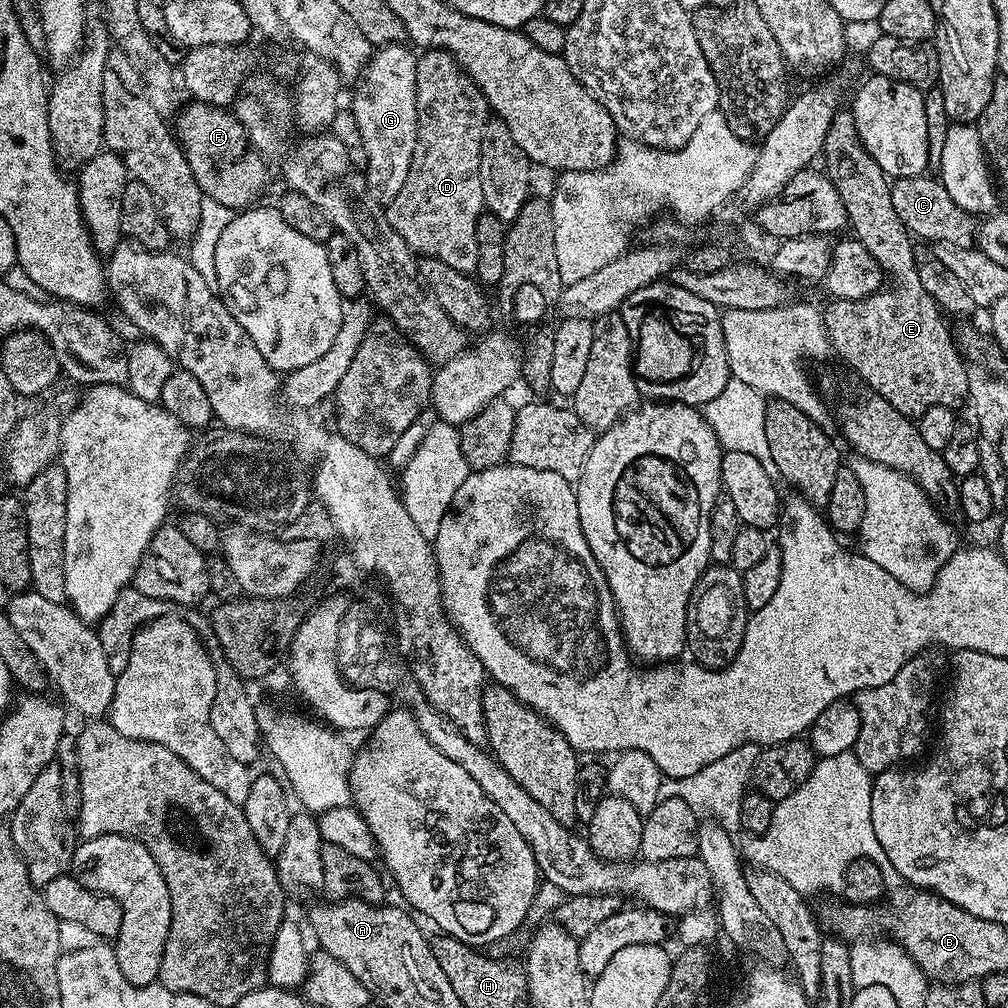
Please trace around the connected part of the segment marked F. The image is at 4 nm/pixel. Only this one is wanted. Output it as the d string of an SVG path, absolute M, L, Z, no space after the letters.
M188 102L179 109L180 125L175 125L174 135L184 149L186 162L190 162L190 170L194 174L194 182L198 182L200 191L207 199L222 202L230 210L247 210L257 203L256 200L264 192L268 184L268 168L260 160L252 160L249 164L240 164L244 155L250 149L250 137L243 122L236 117L235 111L224 106L203 104L201 102Z

